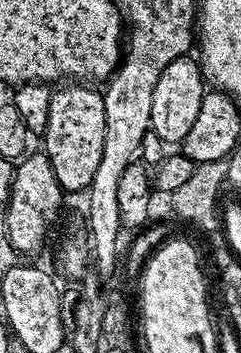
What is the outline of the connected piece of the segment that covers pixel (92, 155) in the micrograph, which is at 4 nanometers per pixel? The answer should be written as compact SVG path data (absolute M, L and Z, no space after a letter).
M83 83L56 88L49 103L49 123L41 134L42 148L55 172L56 181L68 194L87 191L100 166L105 144L105 103L103 93Z

